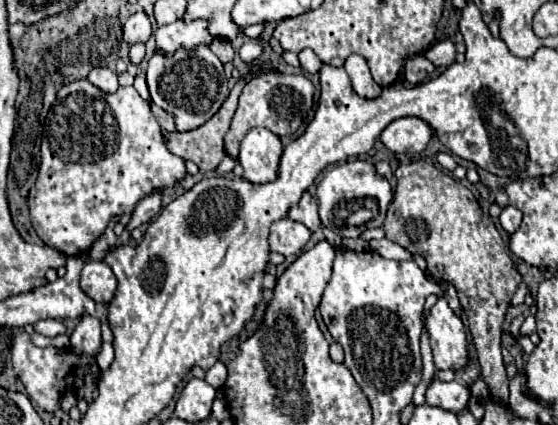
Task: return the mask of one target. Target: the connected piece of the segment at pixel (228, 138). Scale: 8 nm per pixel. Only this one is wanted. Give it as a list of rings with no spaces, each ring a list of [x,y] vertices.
[[[265,72],[253,78],[251,82],[245,84],[241,96],[239,96],[239,106],[235,110],[235,116],[231,120],[231,126],[223,138],[225,142],[225,152],[237,160],[239,154],[239,144],[245,138],[245,134],[255,128],[263,126],[271,130],[275,136],[291,136],[293,132],[299,130],[303,124],[307,112],[313,108],[313,84],[301,74],[275,74],[275,72]]]

